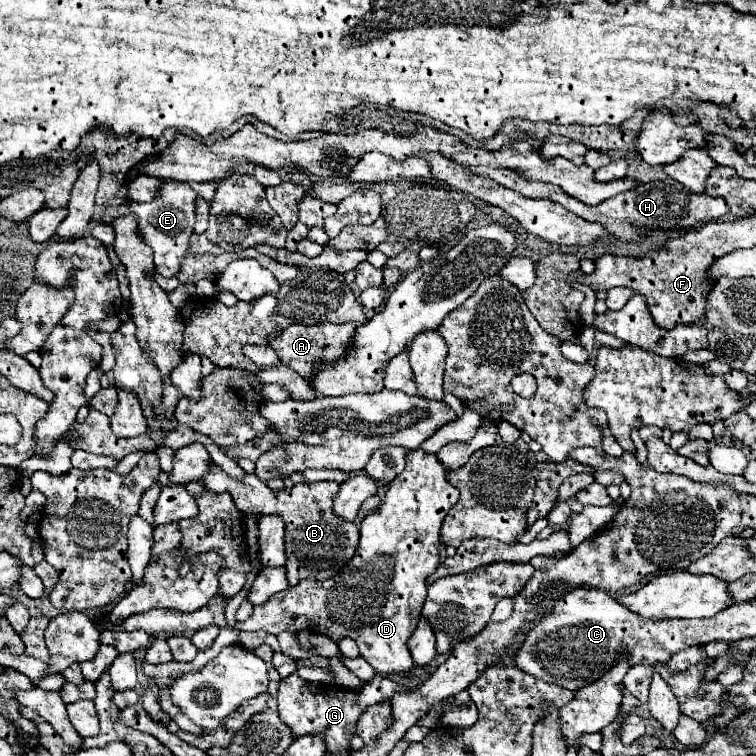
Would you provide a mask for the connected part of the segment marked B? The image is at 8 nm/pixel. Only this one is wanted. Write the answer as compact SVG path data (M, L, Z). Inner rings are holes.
M218 466L212 468L210 474L204 476L206 488L212 492L230 492L234 504L244 514L270 516L276 514L286 524L286 576L288 584L296 586L300 580L326 580L336 576L348 560L354 556L358 548L360 530L354 522L338 520L334 516L334 496L338 494L338 482L312 482L312 484L296 484L290 490L270 490L258 476L246 474L242 482L230 478Z

